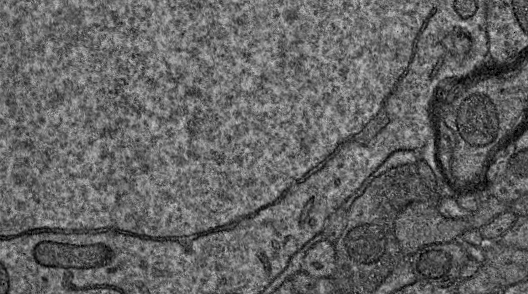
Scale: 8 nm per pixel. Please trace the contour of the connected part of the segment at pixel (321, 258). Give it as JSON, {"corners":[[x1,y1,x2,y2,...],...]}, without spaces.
{"corners":[[322,240,310,248,303,260,302,271,310,276,332,278,336,271,336,251,329,240]]}

